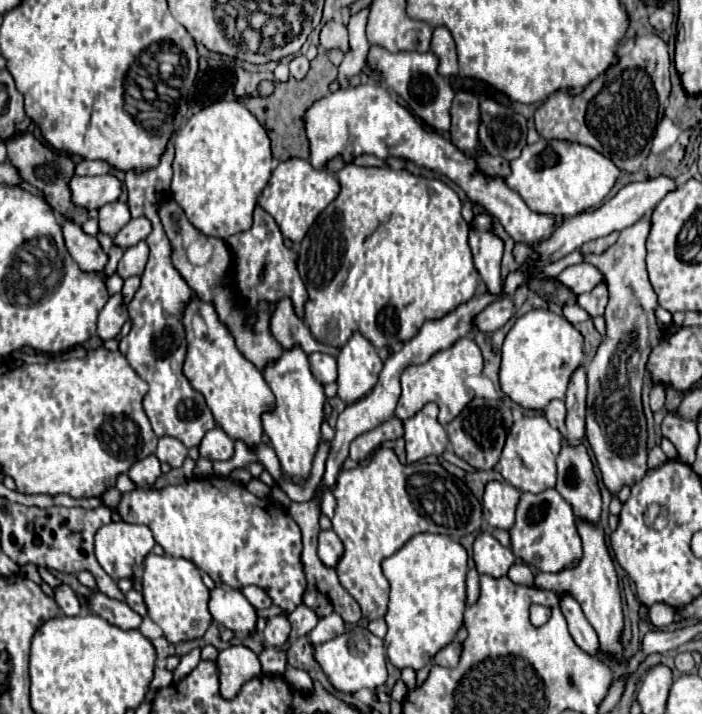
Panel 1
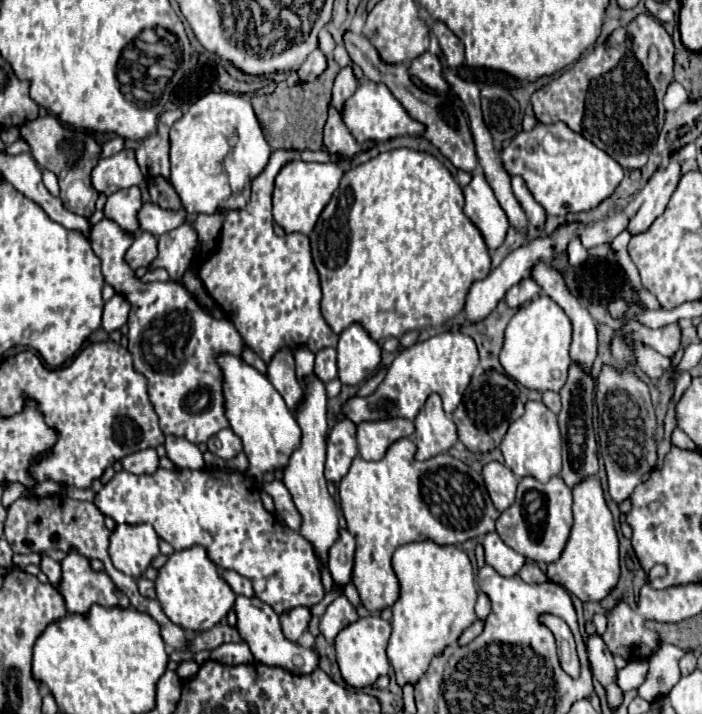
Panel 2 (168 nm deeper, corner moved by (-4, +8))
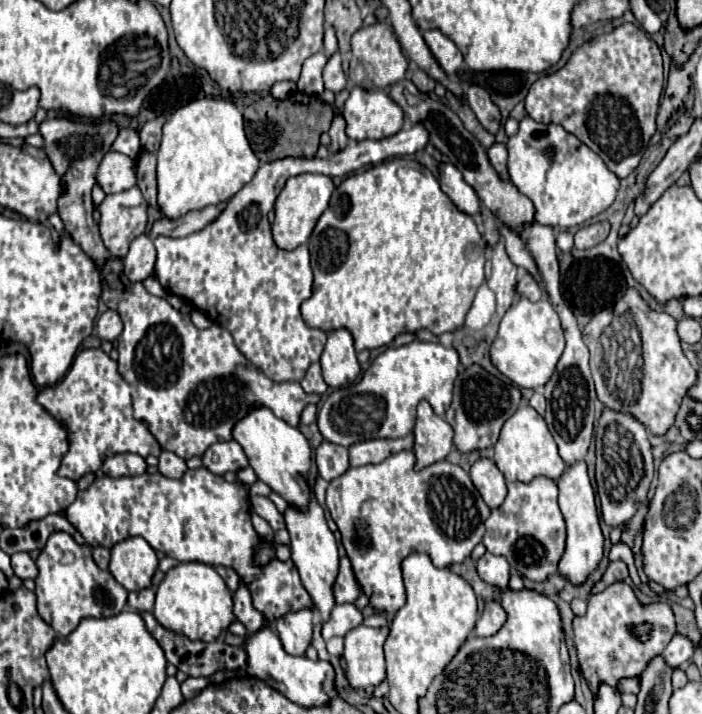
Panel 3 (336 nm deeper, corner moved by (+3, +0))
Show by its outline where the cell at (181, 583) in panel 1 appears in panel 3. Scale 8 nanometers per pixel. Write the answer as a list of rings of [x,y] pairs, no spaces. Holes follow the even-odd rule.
[[[185,562],[171,568],[165,574],[165,580],[159,584],[153,616],[161,626],[183,634],[189,640],[213,642],[235,622],[233,592],[227,588],[225,580],[215,572],[213,566],[201,562]]]

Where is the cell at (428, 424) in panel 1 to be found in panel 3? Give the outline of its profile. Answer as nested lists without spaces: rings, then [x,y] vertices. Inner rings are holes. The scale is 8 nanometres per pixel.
[[[421,400],[417,406],[417,424],[415,424],[415,454],[417,470],[431,466],[439,460],[445,460],[453,448],[453,428],[445,418],[437,416],[429,402]]]

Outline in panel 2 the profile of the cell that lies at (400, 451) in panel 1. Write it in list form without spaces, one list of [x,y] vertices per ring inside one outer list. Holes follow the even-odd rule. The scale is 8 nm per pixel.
[[[340,420],[328,434],[328,458],[326,458],[326,480],[338,482],[358,456],[356,448],[356,424],[352,420]]]

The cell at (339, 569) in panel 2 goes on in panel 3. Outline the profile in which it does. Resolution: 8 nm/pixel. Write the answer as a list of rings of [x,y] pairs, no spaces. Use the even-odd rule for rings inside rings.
[[[341,558],[341,568],[339,568],[339,576],[337,576],[337,584],[335,584],[335,600],[339,604],[343,602],[355,602],[357,596],[361,594],[361,588],[357,584],[357,580],[353,578],[353,568],[349,558]]]

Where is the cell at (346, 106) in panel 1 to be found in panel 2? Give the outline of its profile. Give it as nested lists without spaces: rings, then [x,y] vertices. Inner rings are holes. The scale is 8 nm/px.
[[[364,82],[356,90],[356,94],[344,102],[340,118],[358,144],[386,142],[386,140],[392,140],[392,138],[398,138],[398,136],[422,136],[424,130],[426,130],[424,124],[414,120],[402,108],[402,104],[386,88],[386,84],[376,84],[376,82]]]

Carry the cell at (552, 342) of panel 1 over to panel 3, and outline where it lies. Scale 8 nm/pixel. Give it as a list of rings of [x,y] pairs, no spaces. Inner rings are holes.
[[[521,296],[515,304],[511,304],[499,324],[499,332],[491,344],[491,362],[517,386],[539,390],[553,374],[553,368],[557,366],[563,348],[565,338],[561,336],[559,316],[557,312],[553,312],[549,300],[543,298],[539,302],[531,302]]]

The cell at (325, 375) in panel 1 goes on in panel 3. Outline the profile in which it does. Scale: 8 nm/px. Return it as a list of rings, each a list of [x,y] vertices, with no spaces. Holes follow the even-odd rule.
[[[311,364],[309,366],[309,370],[307,370],[307,374],[305,374],[305,378],[301,380],[301,386],[303,386],[303,390],[307,392],[307,394],[325,394],[327,392],[327,384],[325,384],[325,380],[323,380],[323,376],[321,376],[321,366],[319,364]]]

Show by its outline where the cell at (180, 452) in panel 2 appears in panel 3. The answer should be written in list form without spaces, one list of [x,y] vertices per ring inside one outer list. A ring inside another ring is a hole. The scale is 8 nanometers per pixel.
[[[163,450],[161,454],[159,454],[159,472],[163,474],[163,476],[167,476],[167,478],[181,478],[183,474],[185,474],[185,470],[187,470],[187,466],[185,466],[185,460],[183,458],[179,458],[177,454],[173,454],[173,452],[167,452],[167,450]]]

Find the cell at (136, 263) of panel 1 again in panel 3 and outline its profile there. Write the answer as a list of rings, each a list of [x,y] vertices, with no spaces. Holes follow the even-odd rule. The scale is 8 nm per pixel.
[[[147,234],[137,236],[131,242],[129,254],[125,256],[125,276],[131,282],[143,282],[145,278],[149,278],[153,274],[155,268],[155,260],[157,260],[157,250],[153,246],[153,240]]]

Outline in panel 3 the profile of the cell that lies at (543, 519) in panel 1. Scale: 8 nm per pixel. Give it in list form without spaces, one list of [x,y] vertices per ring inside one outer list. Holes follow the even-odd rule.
[[[537,476],[529,484],[509,482],[507,498],[501,506],[491,510],[487,518],[487,532],[483,544],[487,552],[505,556],[511,570],[533,582],[545,582],[557,572],[559,560],[565,552],[565,520],[557,506],[557,484],[545,476]]]

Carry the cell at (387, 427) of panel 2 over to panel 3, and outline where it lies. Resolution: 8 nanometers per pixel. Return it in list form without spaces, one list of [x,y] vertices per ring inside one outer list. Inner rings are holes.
[[[407,434],[397,440],[367,440],[367,442],[357,442],[349,448],[349,462],[351,466],[365,466],[365,464],[377,464],[385,460],[391,454],[403,452],[403,450],[413,450],[413,434]]]

